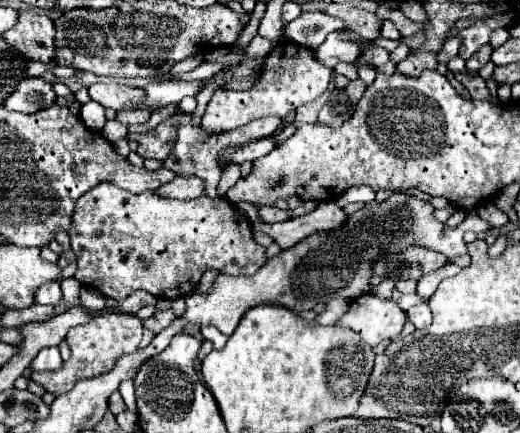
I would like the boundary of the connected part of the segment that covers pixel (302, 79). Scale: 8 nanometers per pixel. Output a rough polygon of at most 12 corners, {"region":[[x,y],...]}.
{"region":[[280,43],[252,91],[218,89],[202,125],[286,117],[328,89],[312,51]]}

